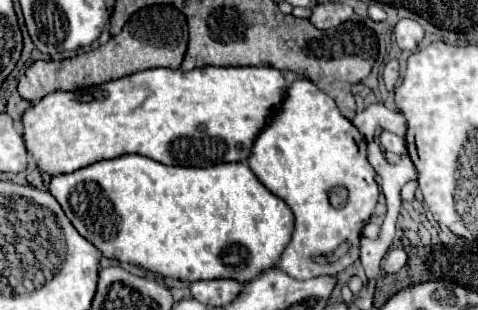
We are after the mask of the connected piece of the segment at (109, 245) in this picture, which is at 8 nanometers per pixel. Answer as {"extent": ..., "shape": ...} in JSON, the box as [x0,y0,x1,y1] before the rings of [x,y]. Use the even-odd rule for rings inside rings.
{"extent":[49,154,293,284],"shape":[[[125,154],[121,158],[113,158],[113,160],[103,160],[103,162],[95,162],[87,168],[81,168],[77,172],[71,174],[63,174],[63,176],[55,176],[51,178],[49,184],[49,192],[55,196],[55,200],[61,204],[63,212],[67,214],[67,218],[71,220],[71,224],[77,228],[77,232],[87,238],[95,248],[99,248],[103,252],[103,256],[107,258],[115,258],[119,262],[129,262],[135,266],[141,266],[145,270],[157,272],[161,276],[167,278],[175,278],[175,280],[185,280],[185,282],[197,282],[197,280],[217,280],[217,278],[233,278],[239,284],[247,284],[253,278],[257,278],[259,274],[263,274],[265,270],[273,268],[281,256],[281,252],[285,250],[285,246],[291,240],[293,234],[293,212],[289,210],[289,206],[277,198],[275,194],[271,194],[251,172],[251,168],[243,162],[235,162],[235,164],[217,164],[217,166],[209,166],[209,168],[185,168],[185,166],[165,166],[161,162],[155,162],[151,158],[139,156],[139,154]]]}

